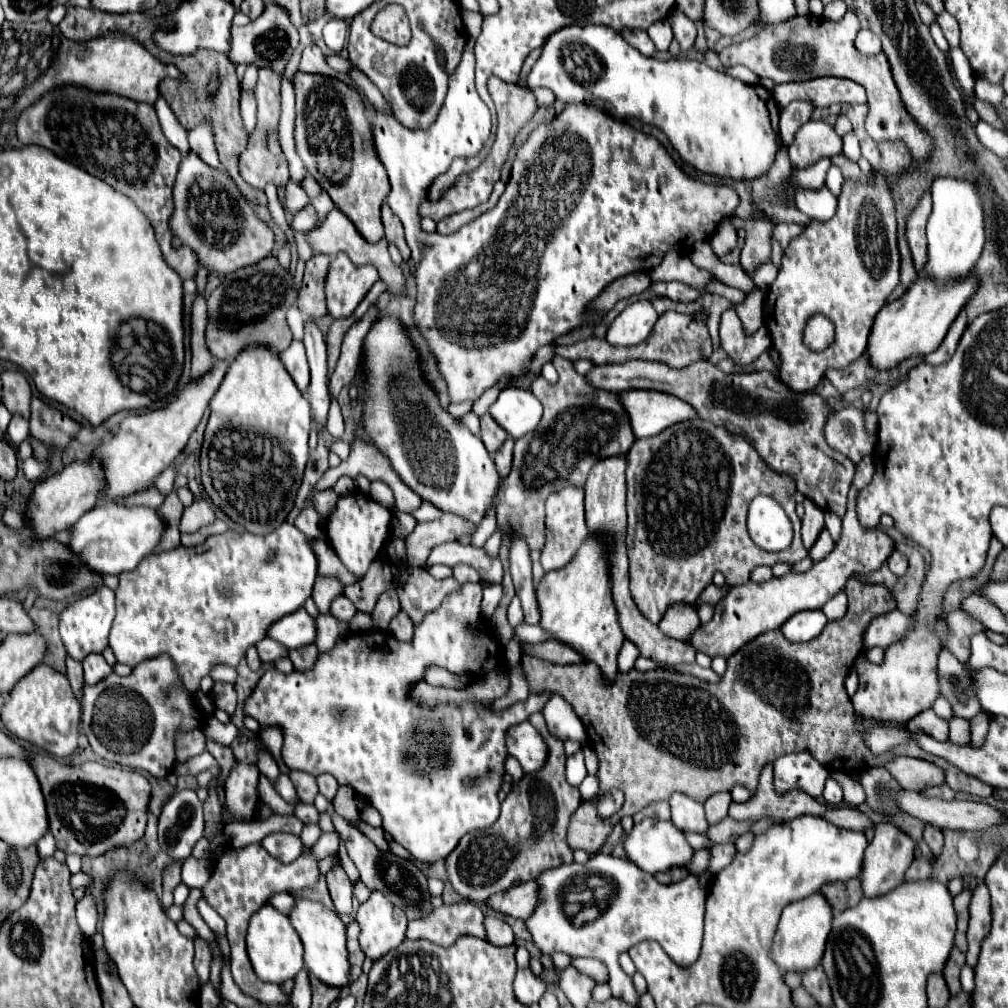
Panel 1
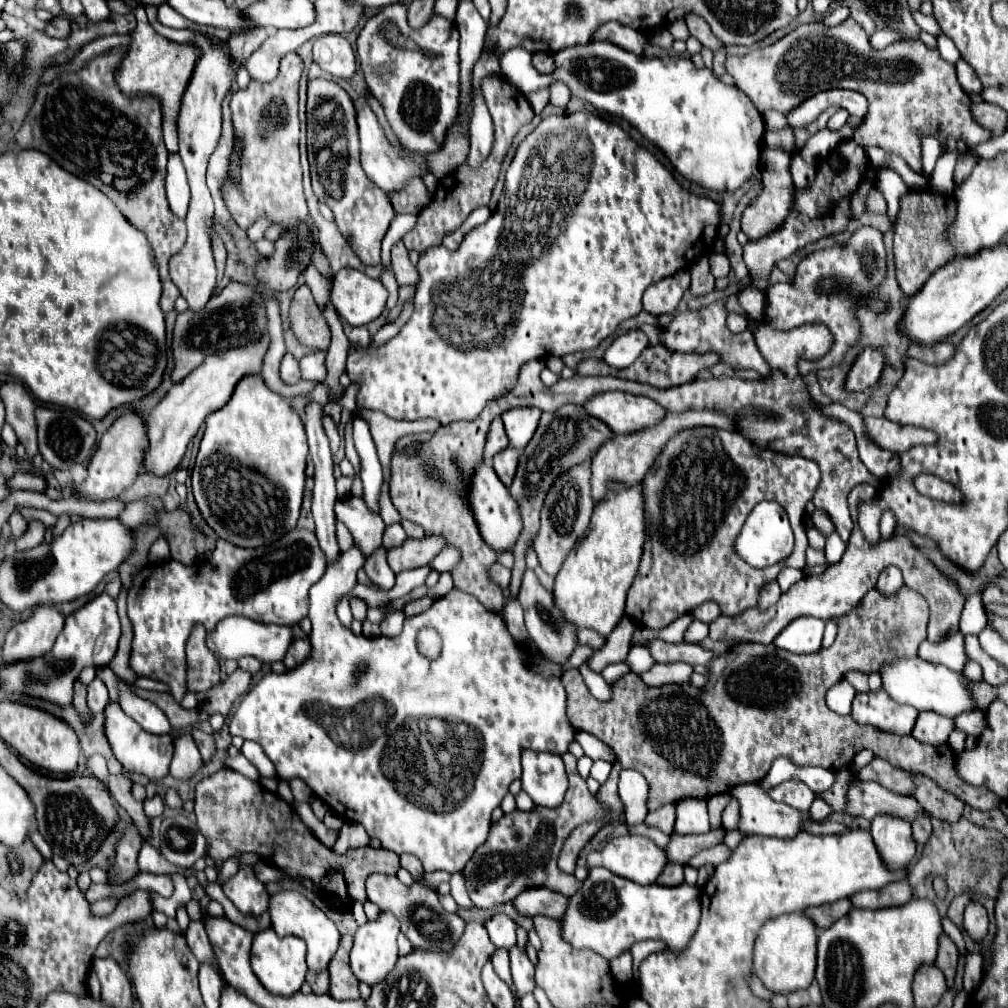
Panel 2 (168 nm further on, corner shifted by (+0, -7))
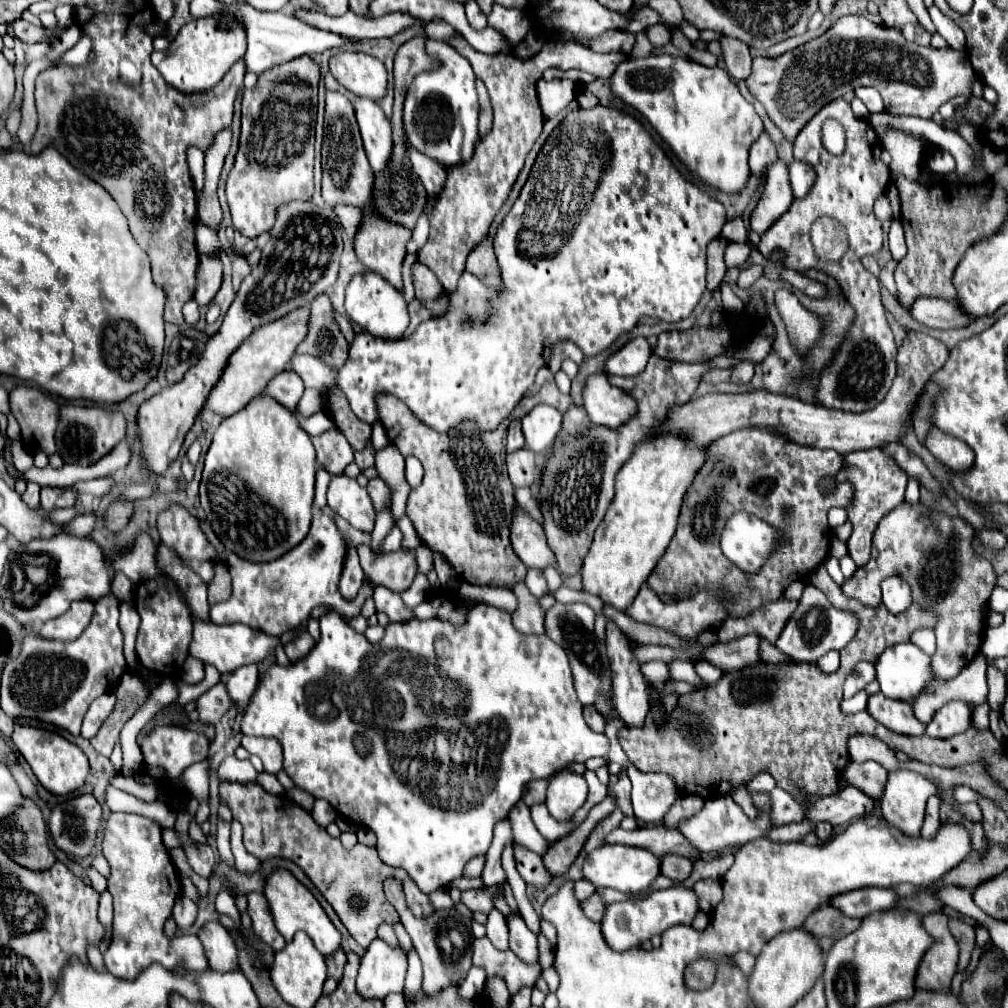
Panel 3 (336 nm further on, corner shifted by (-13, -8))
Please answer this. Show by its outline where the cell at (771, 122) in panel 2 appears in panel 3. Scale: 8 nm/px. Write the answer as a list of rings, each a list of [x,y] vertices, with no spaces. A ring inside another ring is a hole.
[[[776,161],[768,169],[766,177],[768,177],[766,189],[750,217],[752,231],[756,231],[760,235],[766,233],[774,225],[774,221],[778,221],[790,209],[790,203],[794,201],[788,165],[784,161]]]

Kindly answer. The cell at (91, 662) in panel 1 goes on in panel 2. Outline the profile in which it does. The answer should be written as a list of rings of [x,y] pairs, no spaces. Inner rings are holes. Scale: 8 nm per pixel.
[[[95,678],[89,686],[87,686],[87,704],[91,708],[93,714],[103,714],[105,706],[109,702],[109,696],[107,696],[107,690],[105,690],[105,684]]]

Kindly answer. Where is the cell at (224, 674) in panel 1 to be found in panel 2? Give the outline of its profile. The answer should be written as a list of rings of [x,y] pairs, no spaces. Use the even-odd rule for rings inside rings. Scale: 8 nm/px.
[[[195,624],[187,640],[187,692],[203,692],[219,682],[219,662],[205,646],[207,630]]]

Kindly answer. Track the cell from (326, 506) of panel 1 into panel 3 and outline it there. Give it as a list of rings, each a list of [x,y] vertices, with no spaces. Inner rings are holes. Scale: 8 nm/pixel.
[[[358,545],[356,549],[368,579],[374,585],[384,585],[394,593],[406,591],[418,573],[414,549],[400,549],[394,553],[384,553],[382,557],[376,557],[366,545]]]

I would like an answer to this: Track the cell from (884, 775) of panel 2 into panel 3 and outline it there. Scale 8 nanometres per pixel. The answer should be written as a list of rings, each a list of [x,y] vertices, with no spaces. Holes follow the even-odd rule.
[[[866,761],[862,765],[850,763],[842,775],[846,777],[848,785],[854,785],[860,791],[866,791],[866,795],[870,795],[874,799],[882,797],[882,791],[886,787],[886,779],[888,779],[888,771],[874,761]]]

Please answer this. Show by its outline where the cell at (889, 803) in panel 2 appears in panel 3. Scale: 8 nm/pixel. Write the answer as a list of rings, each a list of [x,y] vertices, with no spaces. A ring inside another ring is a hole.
[[[844,787],[838,795],[828,795],[816,805],[810,807],[808,819],[812,823],[830,821],[832,825],[844,825],[848,821],[872,815],[876,807],[876,799],[866,797],[864,791],[856,791],[856,787]]]

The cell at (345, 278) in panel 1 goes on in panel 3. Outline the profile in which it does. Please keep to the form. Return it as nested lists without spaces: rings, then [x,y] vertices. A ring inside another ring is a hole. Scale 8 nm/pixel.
[[[364,271],[354,275],[346,287],[346,315],[358,323],[364,331],[384,337],[384,339],[398,339],[408,327],[408,309],[404,303],[402,293],[396,287],[390,287],[382,275],[374,271]]]

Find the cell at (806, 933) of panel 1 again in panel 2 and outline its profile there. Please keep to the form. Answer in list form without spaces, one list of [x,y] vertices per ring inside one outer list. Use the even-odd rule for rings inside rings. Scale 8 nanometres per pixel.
[[[801,912],[769,920],[755,940],[753,972],[761,978],[763,986],[775,994],[789,994],[793,990],[807,988],[815,978],[815,962],[817,928]]]

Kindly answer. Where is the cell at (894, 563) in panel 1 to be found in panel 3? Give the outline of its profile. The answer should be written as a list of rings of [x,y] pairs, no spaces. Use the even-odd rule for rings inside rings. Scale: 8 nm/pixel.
[[[892,575],[890,579],[882,581],[882,603],[888,607],[890,613],[898,615],[912,605],[910,585],[900,575]]]

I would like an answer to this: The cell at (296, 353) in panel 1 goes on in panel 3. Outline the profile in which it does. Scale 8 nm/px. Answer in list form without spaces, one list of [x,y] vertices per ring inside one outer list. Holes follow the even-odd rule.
[[[282,371],[278,373],[266,387],[266,393],[272,395],[276,401],[286,405],[288,409],[294,409],[296,403],[300,401],[304,391],[304,383],[300,375],[294,375],[294,371]]]

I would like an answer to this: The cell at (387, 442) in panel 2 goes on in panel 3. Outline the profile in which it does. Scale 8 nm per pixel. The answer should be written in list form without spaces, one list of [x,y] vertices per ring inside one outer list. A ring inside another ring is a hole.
[[[390,443],[386,449],[378,451],[374,467],[378,471],[378,477],[392,491],[394,519],[400,519],[404,515],[404,509],[406,509],[406,499],[408,499],[408,493],[410,493],[410,485],[404,477],[404,465],[402,465],[402,457],[400,457],[398,447],[394,447]]]

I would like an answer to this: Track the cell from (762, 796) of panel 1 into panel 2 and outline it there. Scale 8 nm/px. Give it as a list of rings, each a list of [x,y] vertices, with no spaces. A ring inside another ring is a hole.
[[[731,800],[723,812],[723,826],[727,830],[735,830],[737,828],[737,818],[739,818],[739,806],[737,800]]]

